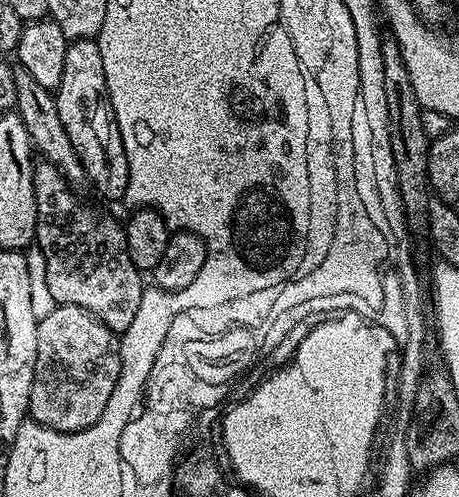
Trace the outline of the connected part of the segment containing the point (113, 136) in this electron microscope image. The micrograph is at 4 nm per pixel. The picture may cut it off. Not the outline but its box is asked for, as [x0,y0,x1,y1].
[54,39,129,200]

